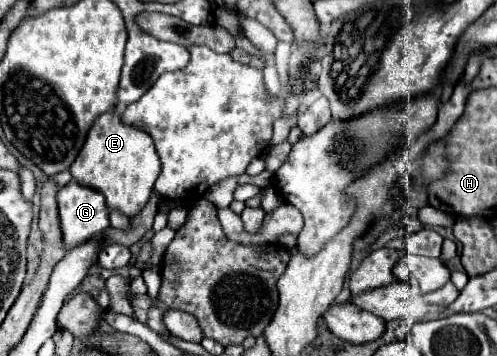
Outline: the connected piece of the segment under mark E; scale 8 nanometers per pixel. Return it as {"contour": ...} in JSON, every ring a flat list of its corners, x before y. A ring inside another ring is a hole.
{"contour":[[116,109,94,119,80,155,70,167,70,173,80,185,104,193,106,205,110,209,120,209,124,215,132,217,138,215,150,199,154,181,160,175,160,159,156,155,152,137,138,127,126,125,120,119,120,111]]}

